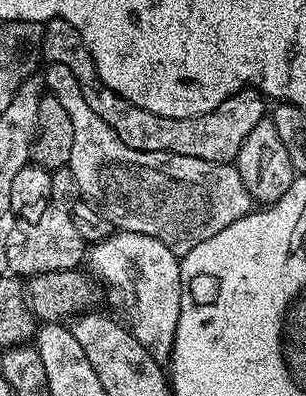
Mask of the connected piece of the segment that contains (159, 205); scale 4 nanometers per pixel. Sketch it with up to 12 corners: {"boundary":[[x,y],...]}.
{"boundary":[[66,65],[75,190],[183,257],[254,200],[232,163],[130,149]]}

